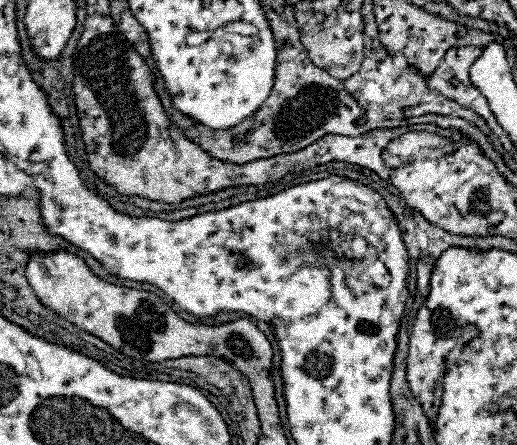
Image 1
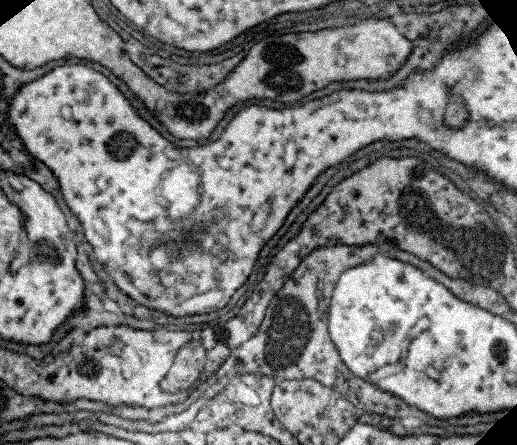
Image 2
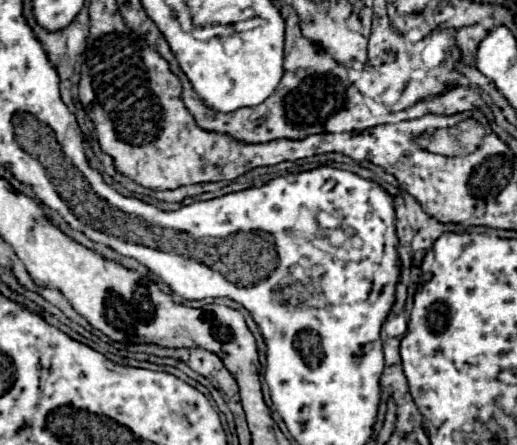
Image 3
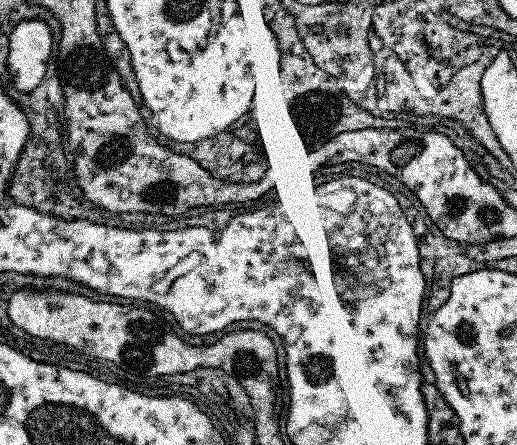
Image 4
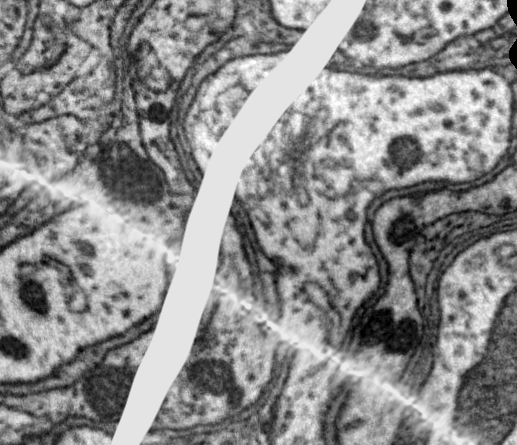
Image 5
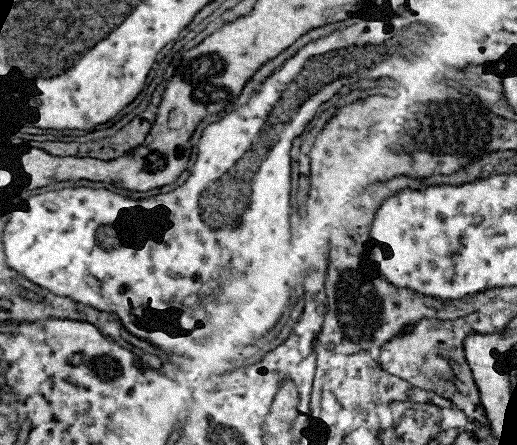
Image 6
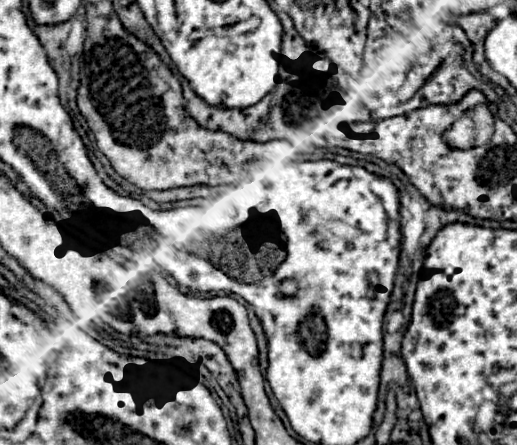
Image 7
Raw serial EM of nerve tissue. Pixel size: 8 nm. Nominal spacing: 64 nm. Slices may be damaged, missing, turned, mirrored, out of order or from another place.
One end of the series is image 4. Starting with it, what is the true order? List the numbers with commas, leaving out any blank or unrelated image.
4, 5, 2, 1, 6, 3, 7

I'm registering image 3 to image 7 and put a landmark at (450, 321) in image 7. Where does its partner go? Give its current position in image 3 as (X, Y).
(445, 326)

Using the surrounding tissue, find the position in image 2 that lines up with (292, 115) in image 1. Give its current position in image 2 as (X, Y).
(297, 329)

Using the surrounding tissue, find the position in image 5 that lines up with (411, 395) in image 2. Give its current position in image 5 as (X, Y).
(16, 244)

